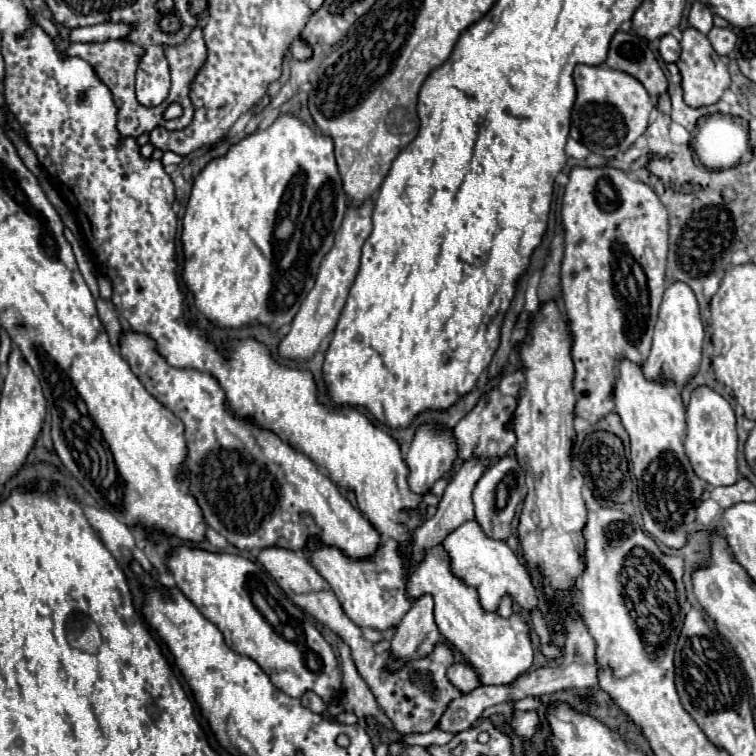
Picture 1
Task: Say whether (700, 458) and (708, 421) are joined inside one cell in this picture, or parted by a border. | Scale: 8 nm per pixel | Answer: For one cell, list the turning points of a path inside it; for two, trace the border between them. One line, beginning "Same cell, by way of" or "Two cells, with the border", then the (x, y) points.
Same cell, by way of (704, 453), (700, 435)

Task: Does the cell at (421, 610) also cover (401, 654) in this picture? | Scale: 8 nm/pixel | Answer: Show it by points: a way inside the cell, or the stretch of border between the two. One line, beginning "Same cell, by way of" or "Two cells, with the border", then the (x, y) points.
Same cell, by way of (410, 619), (410, 644)

